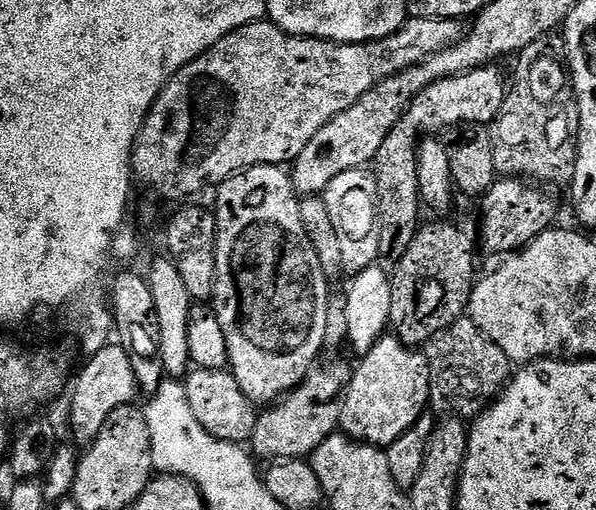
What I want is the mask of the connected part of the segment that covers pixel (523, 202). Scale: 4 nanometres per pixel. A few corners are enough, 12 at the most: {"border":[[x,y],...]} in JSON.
{"border":[[504,177],[484,194],[480,241],[512,255],[553,228],[549,190]]}

